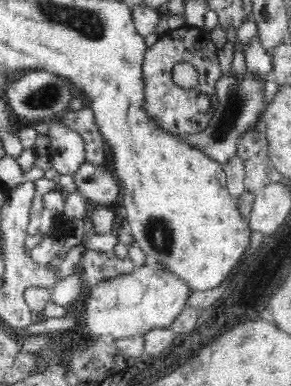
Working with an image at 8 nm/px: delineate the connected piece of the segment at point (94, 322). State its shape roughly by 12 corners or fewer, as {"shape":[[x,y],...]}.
{"shape":[[157,262],[90,284],[88,336],[170,328],[192,290]]}

